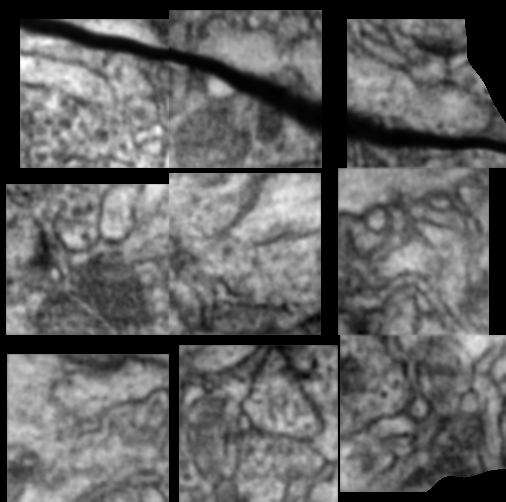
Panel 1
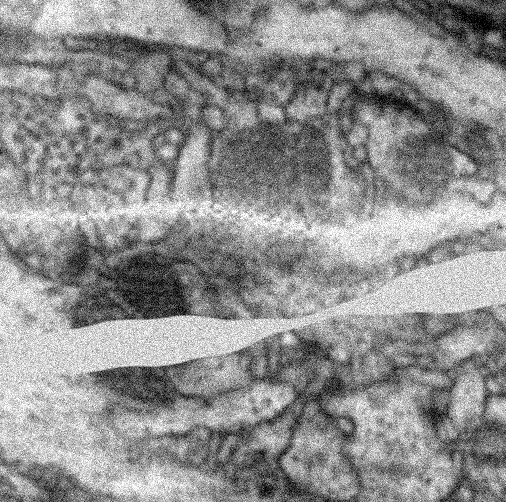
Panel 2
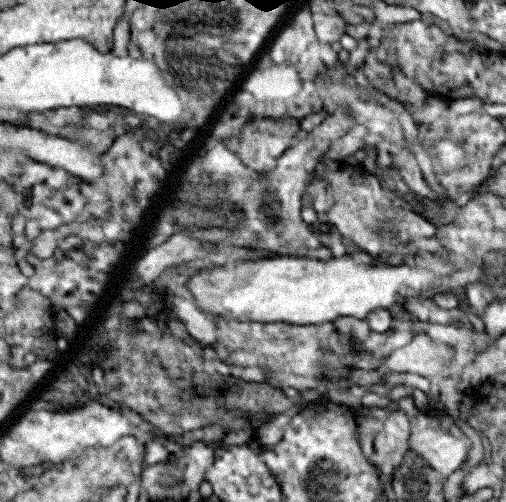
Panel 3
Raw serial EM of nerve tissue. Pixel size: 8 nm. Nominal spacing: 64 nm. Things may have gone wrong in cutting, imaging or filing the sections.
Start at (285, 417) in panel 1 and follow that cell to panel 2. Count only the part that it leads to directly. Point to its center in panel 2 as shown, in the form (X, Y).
(316, 462)

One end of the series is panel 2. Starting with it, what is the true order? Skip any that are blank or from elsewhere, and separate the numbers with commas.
2, 1, 3

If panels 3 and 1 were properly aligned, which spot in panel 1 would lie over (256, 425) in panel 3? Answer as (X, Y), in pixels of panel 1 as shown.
(289, 353)

